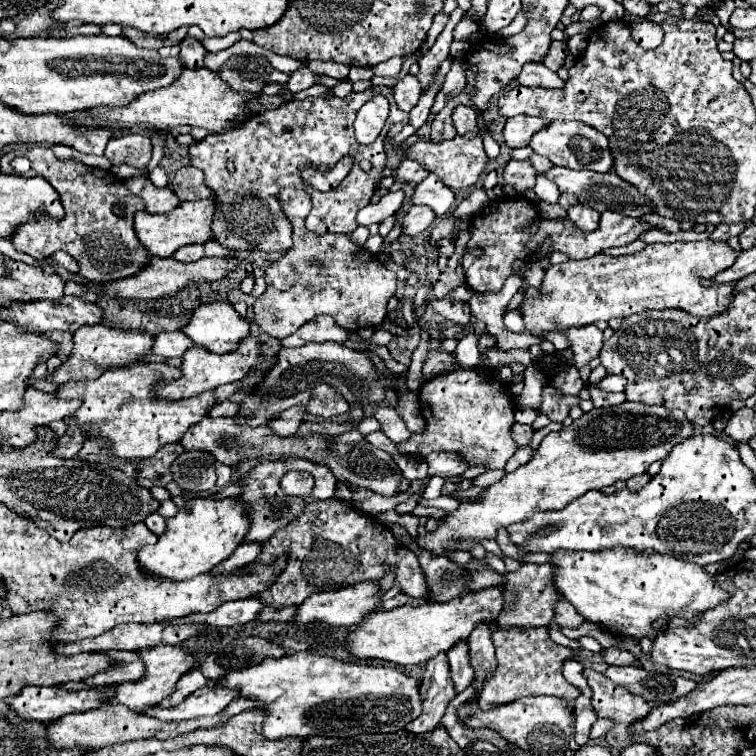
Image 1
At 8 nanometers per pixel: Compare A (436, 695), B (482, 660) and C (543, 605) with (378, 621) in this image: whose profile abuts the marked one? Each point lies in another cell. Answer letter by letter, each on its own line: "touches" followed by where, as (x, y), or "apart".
A: touches (432, 657)
B: touches (477, 624)
C: touches (501, 608)

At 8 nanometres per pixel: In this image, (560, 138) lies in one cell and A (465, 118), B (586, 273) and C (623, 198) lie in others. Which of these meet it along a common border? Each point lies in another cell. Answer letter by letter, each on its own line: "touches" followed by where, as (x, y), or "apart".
A: apart
B: apart
C: touches (581, 169)

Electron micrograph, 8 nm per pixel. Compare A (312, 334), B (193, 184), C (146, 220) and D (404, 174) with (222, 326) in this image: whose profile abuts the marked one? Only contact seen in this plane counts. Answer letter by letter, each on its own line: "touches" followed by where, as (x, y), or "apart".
A: apart
B: apart
C: apart
D: apart

